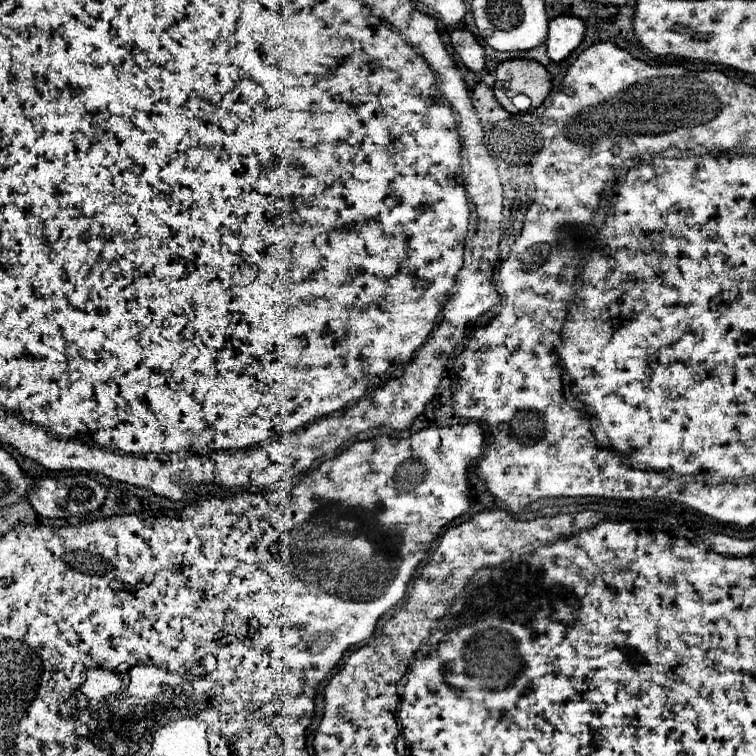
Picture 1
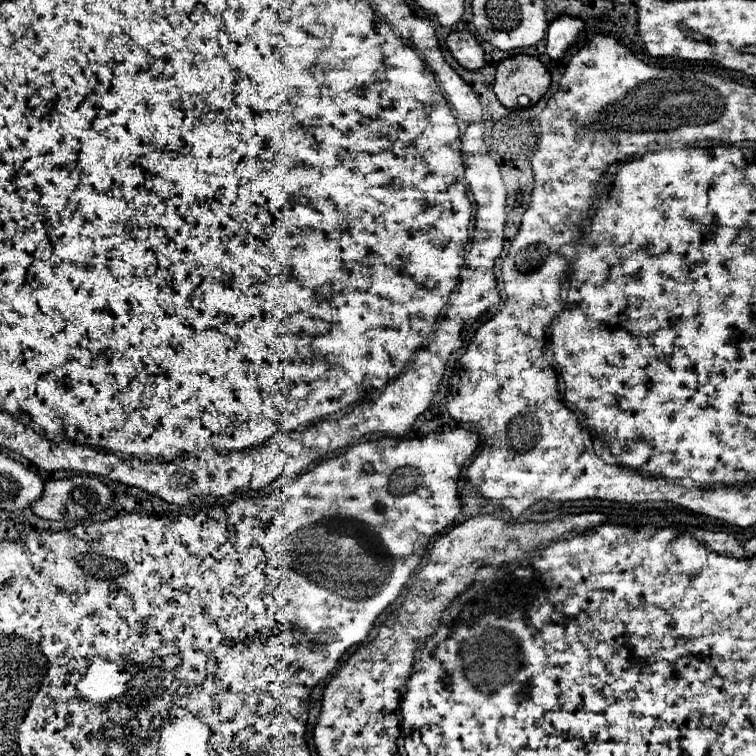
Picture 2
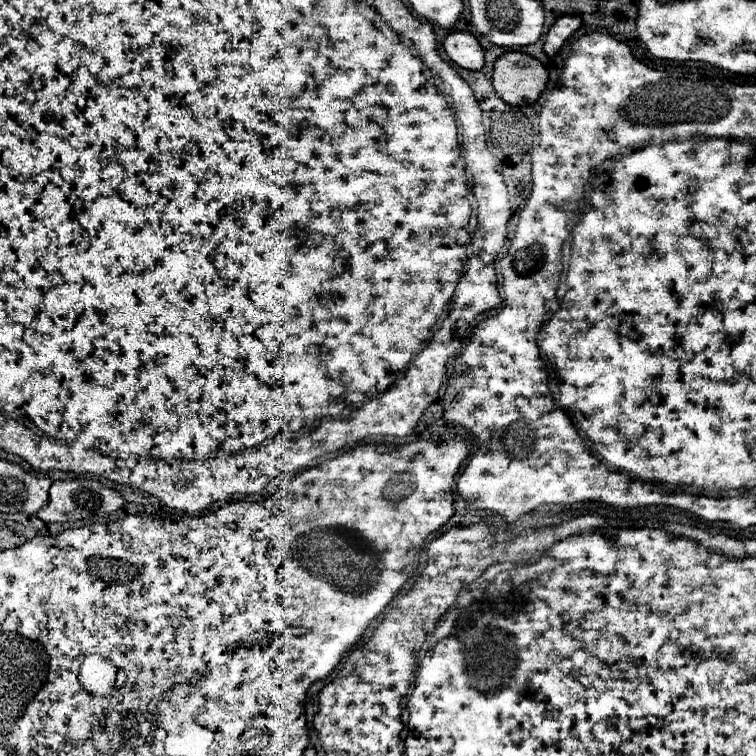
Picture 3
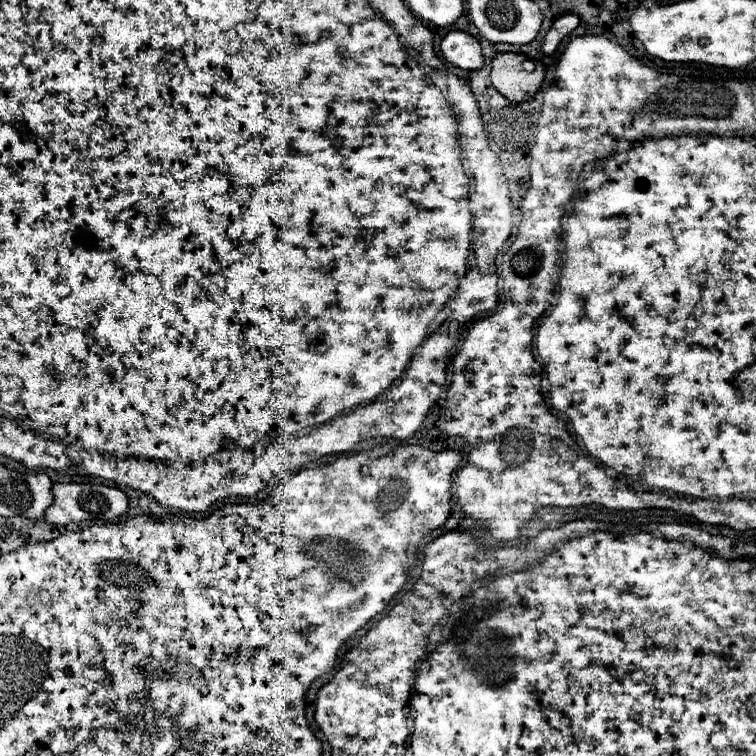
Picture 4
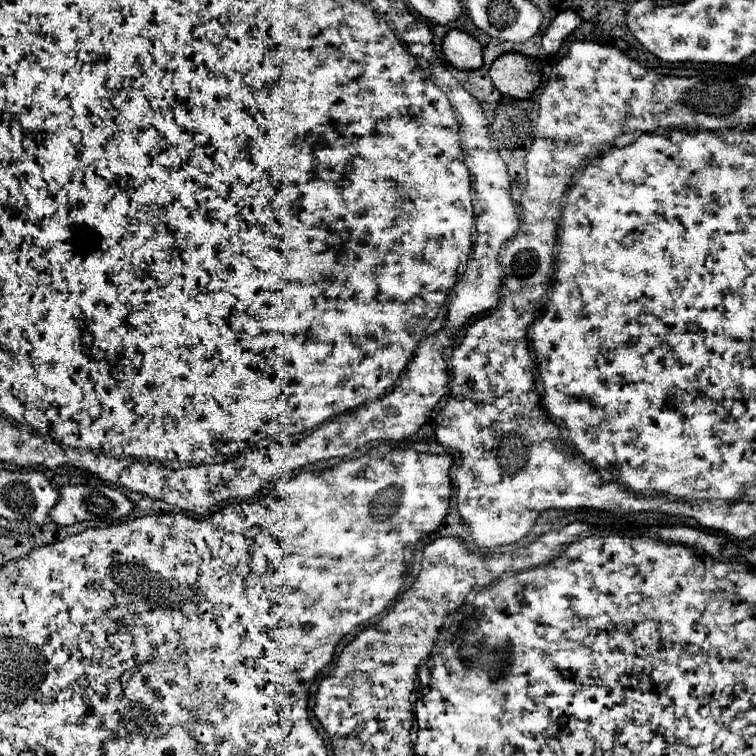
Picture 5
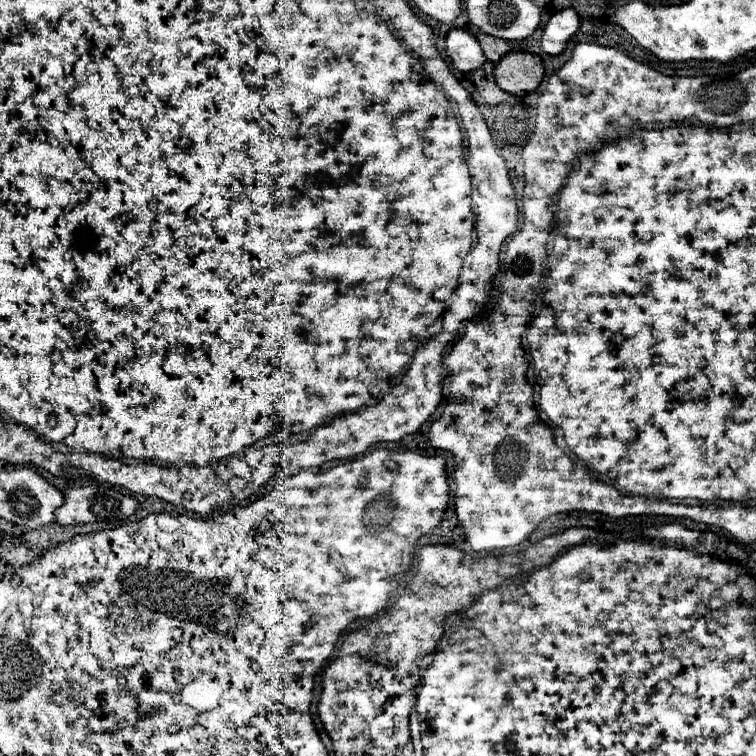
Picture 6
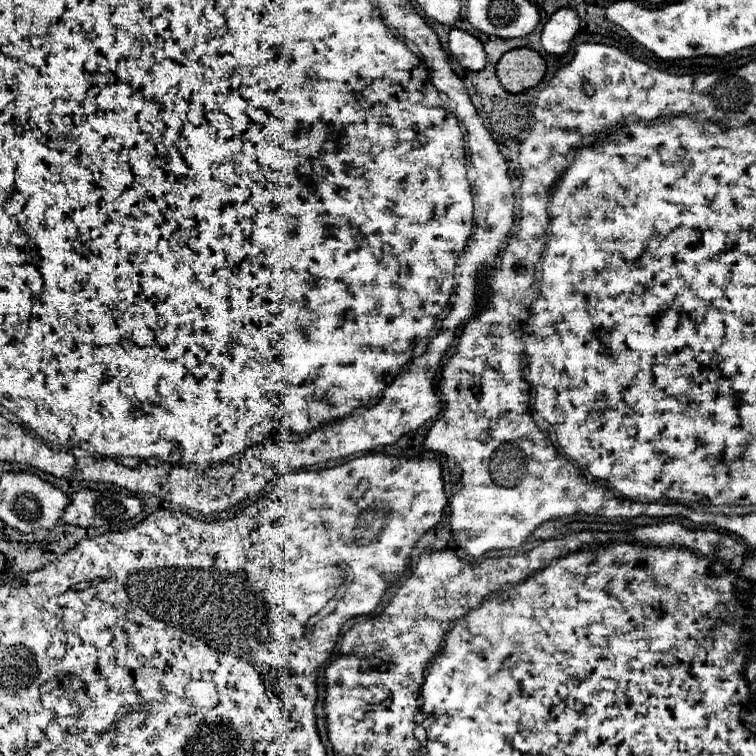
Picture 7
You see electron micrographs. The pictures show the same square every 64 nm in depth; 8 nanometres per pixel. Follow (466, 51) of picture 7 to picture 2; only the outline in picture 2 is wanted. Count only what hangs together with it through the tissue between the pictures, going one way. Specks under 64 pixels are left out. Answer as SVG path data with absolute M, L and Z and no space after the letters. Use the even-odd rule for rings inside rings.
M460 30L460 32L450 32L448 34L448 50L452 52L452 56L458 60L460 66L464 66L466 70L480 70L486 60L484 60L484 50L478 44L478 40L474 38L474 34L470 34L468 30Z

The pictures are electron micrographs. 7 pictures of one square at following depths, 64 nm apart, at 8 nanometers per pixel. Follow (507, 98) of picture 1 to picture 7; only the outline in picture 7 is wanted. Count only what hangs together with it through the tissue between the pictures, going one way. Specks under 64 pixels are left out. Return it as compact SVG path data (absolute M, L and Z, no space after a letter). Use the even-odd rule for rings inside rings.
M528 48L510 50L496 64L496 76L500 84L512 94L526 92L538 86L544 74L546 74L544 58L536 50Z

